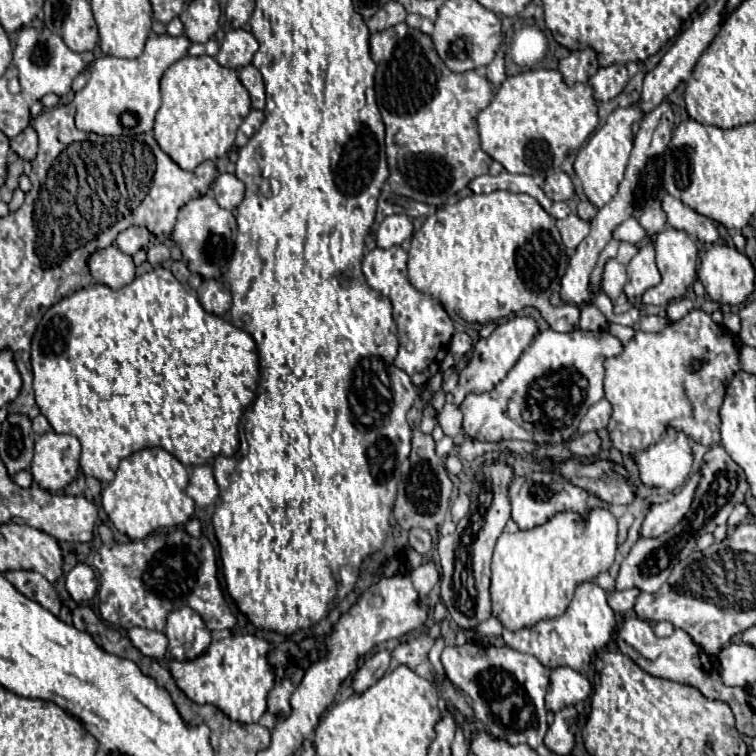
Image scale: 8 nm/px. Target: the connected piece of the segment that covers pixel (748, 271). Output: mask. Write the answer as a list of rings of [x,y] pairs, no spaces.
[[[713,245],[705,257],[701,259],[701,269],[699,269],[699,279],[705,285],[707,295],[717,301],[717,303],[725,303],[731,307],[739,307],[747,301],[747,297],[753,293],[755,285],[753,285],[753,265],[749,261],[749,257],[745,253],[739,253],[735,247],[727,247],[727,245]]]

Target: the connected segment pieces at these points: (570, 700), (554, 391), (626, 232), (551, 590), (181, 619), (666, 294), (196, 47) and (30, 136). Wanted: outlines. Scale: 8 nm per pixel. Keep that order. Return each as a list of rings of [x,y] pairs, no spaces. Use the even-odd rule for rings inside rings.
[[[557,667],[551,671],[551,685],[545,697],[545,707],[549,713],[561,711],[561,707],[575,705],[591,693],[587,677],[573,671],[571,667]]]
[[[553,329],[541,331],[533,343],[523,351],[515,367],[507,373],[507,377],[497,383],[491,391],[467,395],[461,403],[463,411],[463,429],[471,439],[477,441],[501,441],[501,439],[523,439],[537,441],[547,445],[567,443],[579,427],[579,421],[587,413],[587,409],[603,399],[603,361],[607,357],[619,355],[623,345],[609,331],[583,331],[573,329],[567,333],[559,333]]]
[[[629,217],[627,221],[623,221],[623,223],[621,223],[621,225],[619,225],[619,227],[617,227],[613,232],[614,239],[631,244],[643,241],[645,237],[647,237],[645,229],[643,229],[643,227],[641,227],[633,217]]]
[[[589,509],[587,517],[577,515],[575,511],[561,511],[553,515],[553,519],[549,519],[547,523],[537,525],[533,529],[503,533],[495,545],[491,565],[493,615],[511,631],[535,625],[541,619],[559,617],[573,599],[575,587],[607,571],[615,561],[615,553],[617,553],[617,519],[605,509]]]
[[[191,607],[169,613],[165,635],[169,637],[169,653],[177,659],[195,659],[211,643],[209,629]]]
[[[673,227],[655,235],[655,249],[657,249],[657,267],[659,267],[663,279],[657,287],[645,291],[645,295],[641,297],[641,303],[643,305],[653,303],[653,305],[665,307],[669,301],[681,299],[685,295],[687,287],[697,281],[698,249],[685,231],[679,231],[679,229],[673,229]]]
[[[210,40],[208,44],[193,43],[188,50],[188,54],[191,56],[201,56],[205,54],[215,56],[218,52],[219,52],[219,45],[215,40],[212,40],[212,42]]]
[[[33,127],[21,131],[21,135],[11,139],[11,151],[25,161],[33,161],[37,155],[37,133]]]

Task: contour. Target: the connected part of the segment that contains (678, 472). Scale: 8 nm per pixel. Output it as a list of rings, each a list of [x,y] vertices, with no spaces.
[[[669,427],[655,445],[637,455],[637,465],[645,485],[673,491],[681,487],[691,473],[691,439],[683,431]]]

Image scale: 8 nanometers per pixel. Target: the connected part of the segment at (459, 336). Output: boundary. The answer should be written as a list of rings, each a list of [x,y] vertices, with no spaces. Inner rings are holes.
[[[459,331],[459,333],[455,333],[455,335],[453,335],[451,345],[449,345],[449,351],[451,351],[451,353],[455,353],[455,355],[465,355],[465,353],[469,353],[469,351],[471,351],[471,347],[473,347],[471,337],[469,337],[467,333]]]

